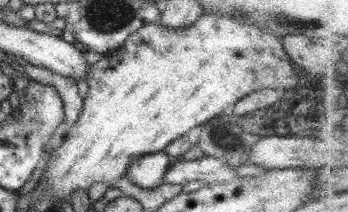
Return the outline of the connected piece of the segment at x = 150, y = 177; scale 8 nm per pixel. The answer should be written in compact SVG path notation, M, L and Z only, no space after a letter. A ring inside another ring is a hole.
M163 151L152 154L140 155L132 159L126 167L124 176L132 185L142 189L154 189L162 184L162 177L169 164L169 156Z

